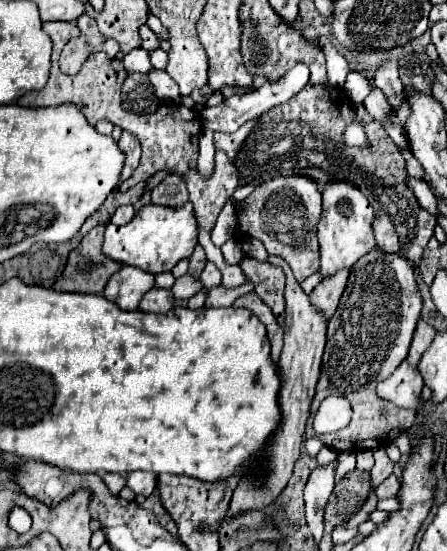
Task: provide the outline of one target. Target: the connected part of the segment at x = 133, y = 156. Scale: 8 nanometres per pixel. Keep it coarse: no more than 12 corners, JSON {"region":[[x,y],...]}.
{"region":[[123,131],[119,149],[125,153],[119,185],[131,177],[139,165],[141,145]]}

